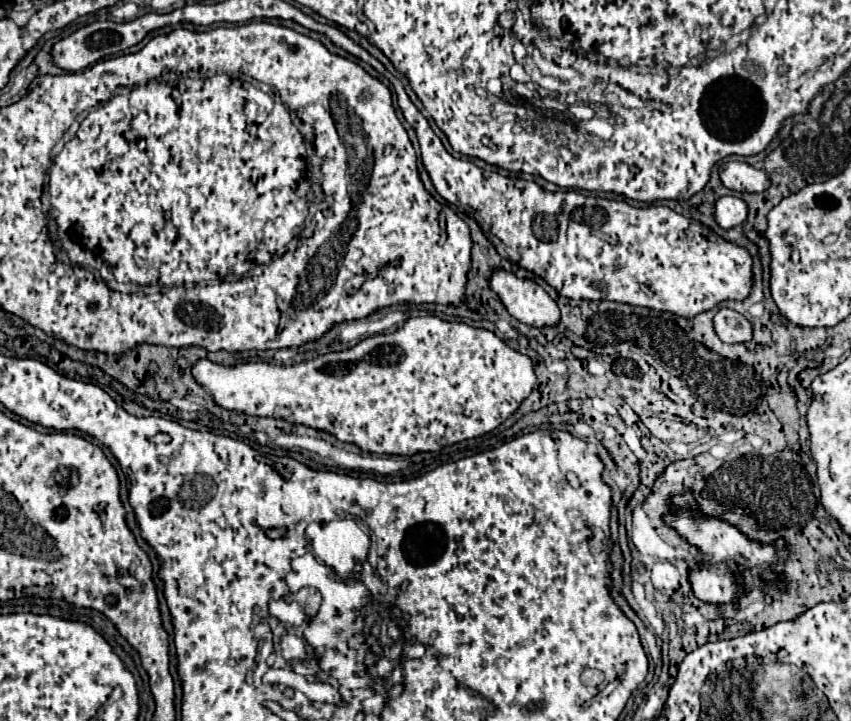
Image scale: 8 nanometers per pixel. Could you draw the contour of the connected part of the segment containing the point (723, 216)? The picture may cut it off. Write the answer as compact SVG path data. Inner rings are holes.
M723 196L715 204L715 220L721 228L733 228L747 218L747 202L735 196Z

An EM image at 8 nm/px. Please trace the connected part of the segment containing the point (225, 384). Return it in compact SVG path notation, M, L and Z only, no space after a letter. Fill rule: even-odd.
M437 316L409 318L393 334L377 334L349 350L323 354L295 366L247 362L227 368L199 360L193 376L221 408L249 416L283 418L293 424L325 430L341 442L357 444L365 452L408 457L417 452L440 451L455 442L491 432L519 408L537 380L531 358L509 348L493 332L471 328L463 322L445 322Z

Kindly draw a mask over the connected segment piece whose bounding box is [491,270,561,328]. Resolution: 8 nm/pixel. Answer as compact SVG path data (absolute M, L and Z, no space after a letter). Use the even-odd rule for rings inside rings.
M495 270L491 288L499 294L507 312L519 322L535 328L559 324L559 308L549 294L533 280L521 280L511 272Z

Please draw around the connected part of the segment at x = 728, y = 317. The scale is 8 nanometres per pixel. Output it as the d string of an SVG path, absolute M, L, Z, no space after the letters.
M721 308L715 318L715 332L717 336L723 340L723 342L729 342L729 344L741 344L741 342L749 342L753 332L751 332L751 322L735 312L735 310L729 310L729 308Z

